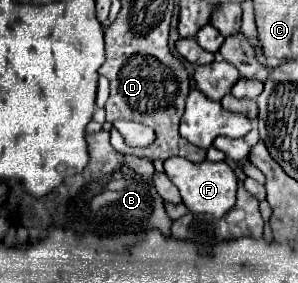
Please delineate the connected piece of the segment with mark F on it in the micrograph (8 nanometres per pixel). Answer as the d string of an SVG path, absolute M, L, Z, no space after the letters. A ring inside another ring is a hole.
M169 158L165 162L165 174L179 188L183 204L195 214L211 214L215 218L221 218L235 206L237 178L235 172L225 162L203 160L201 164L193 164L185 158Z

